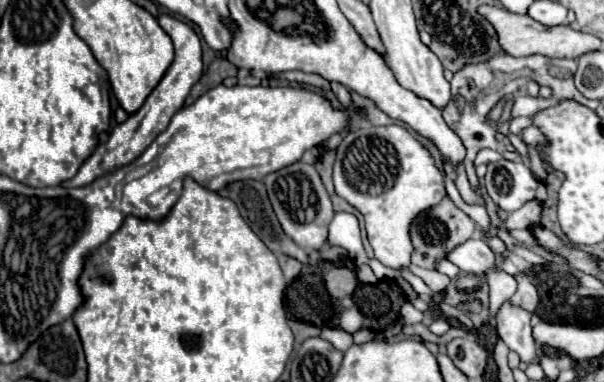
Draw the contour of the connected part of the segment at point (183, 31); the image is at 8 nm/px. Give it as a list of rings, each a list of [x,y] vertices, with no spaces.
[[[161,16],[159,26],[169,34],[169,38],[173,40],[173,46],[175,46],[175,58],[173,58],[171,66],[163,74],[161,82],[147,96],[143,106],[137,112],[129,114],[129,118],[125,122],[117,124],[115,130],[111,132],[109,140],[105,144],[97,146],[97,150],[79,168],[77,176],[73,180],[69,180],[69,182],[63,182],[63,186],[67,186],[67,188],[85,186],[85,184],[91,184],[97,176],[103,176],[105,172],[111,172],[111,170],[115,170],[119,166],[125,166],[125,164],[131,164],[139,154],[143,154],[147,144],[151,144],[151,140],[155,140],[155,136],[159,136],[159,132],[163,132],[163,128],[167,128],[171,116],[185,104],[185,98],[189,96],[193,84],[201,78],[201,70],[203,70],[201,40],[193,32],[193,28],[187,22],[175,20],[171,16]]]

